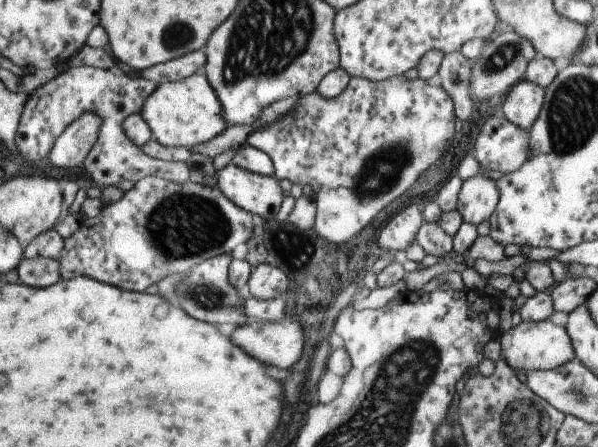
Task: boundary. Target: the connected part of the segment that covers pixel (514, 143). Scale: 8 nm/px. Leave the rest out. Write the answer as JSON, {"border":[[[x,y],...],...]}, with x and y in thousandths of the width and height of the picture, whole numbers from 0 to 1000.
{"border":[[[824,255],[816,260],[803,280],[789,324],[789,347],[809,383],[821,378],[848,389],[863,383],[880,356],[880,338],[883,336],[881,295],[853,275],[843,260],[833,262],[833,257]]]}

